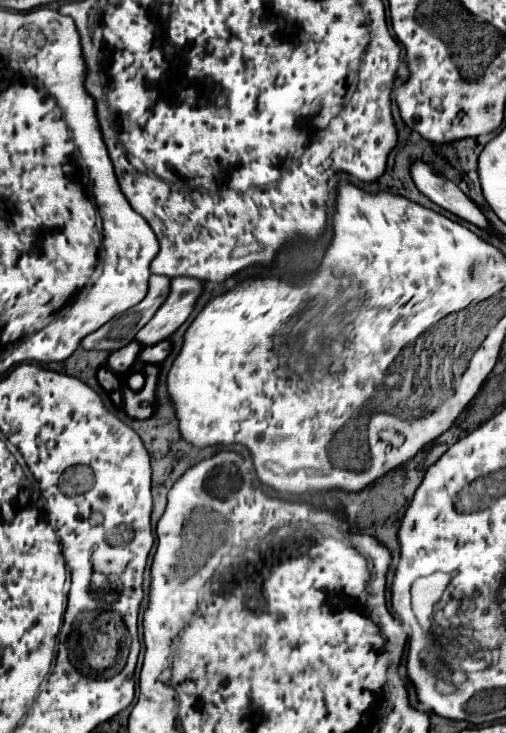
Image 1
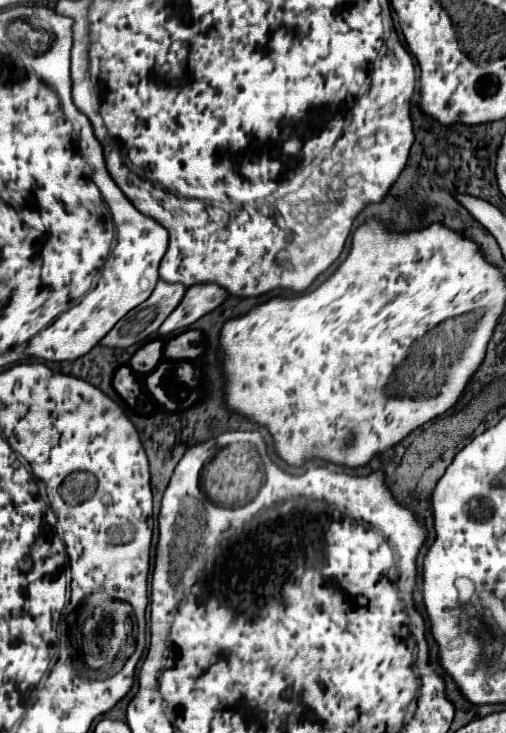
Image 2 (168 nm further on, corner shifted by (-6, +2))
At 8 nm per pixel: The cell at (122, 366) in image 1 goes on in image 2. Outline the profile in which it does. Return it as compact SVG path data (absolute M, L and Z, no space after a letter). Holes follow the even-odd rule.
M162 339L148 341L132 355L132 359L128 363L130 369L138 375L148 375L148 371L152 371L152 367L156 367L156 363L162 359L162 349L164 349Z

